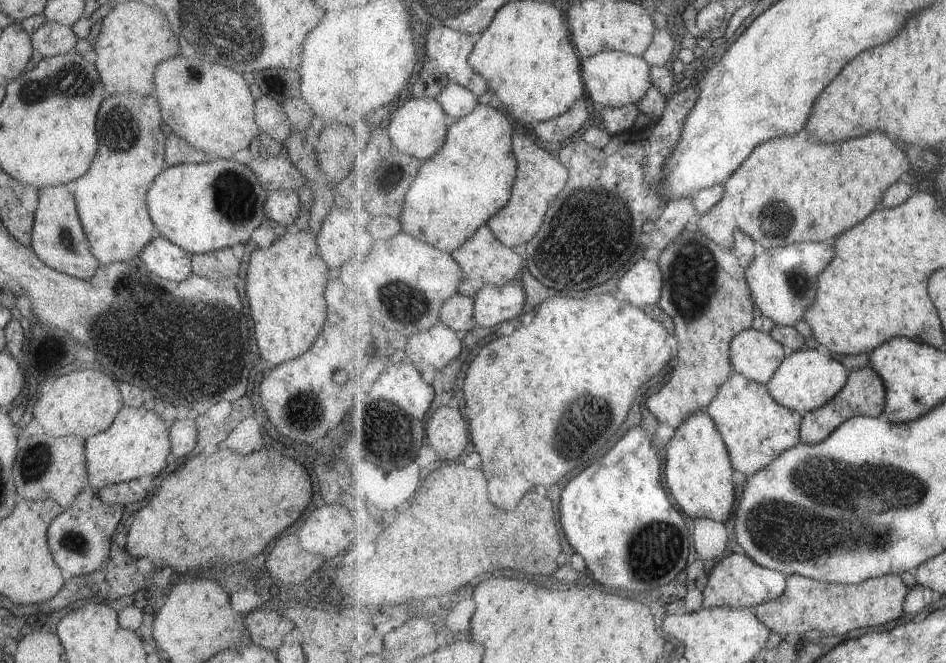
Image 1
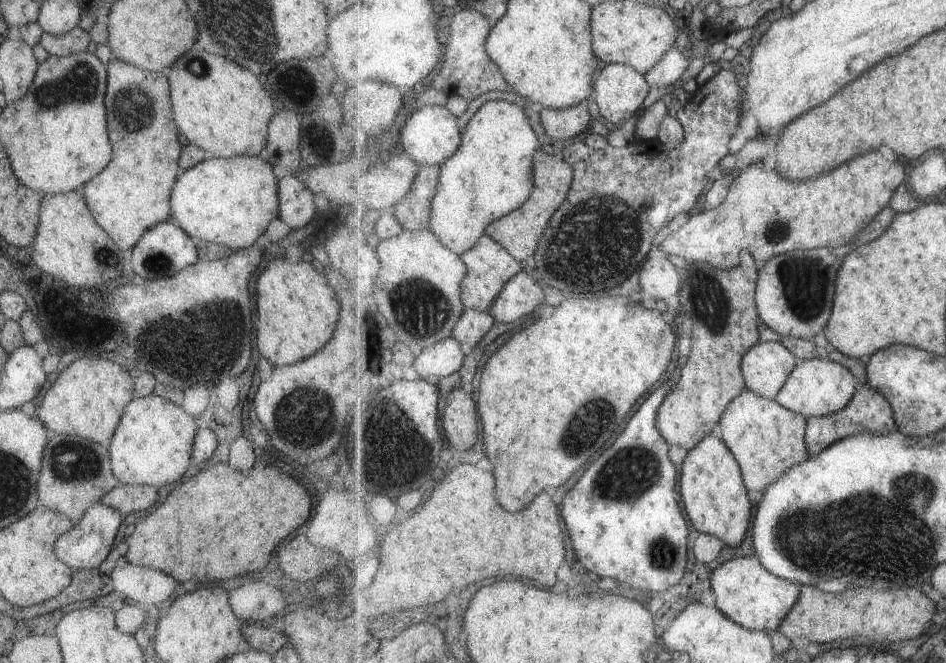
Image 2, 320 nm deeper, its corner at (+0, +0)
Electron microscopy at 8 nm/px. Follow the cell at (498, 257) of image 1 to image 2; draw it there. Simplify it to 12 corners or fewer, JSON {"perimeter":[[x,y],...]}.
{"perimeter":[[487,234],[462,254],[464,306],[490,311],[527,268]]}

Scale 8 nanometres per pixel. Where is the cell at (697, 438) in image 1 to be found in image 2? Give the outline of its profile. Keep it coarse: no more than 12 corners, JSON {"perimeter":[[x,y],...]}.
{"perimeter":[[711,433],[687,452],[696,534],[739,546],[751,526],[740,462]]}

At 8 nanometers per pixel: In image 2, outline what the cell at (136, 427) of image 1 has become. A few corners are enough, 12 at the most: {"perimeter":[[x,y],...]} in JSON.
{"perimeter":[[134,396],[107,445],[124,485],[158,489],[192,463],[196,420]]}

